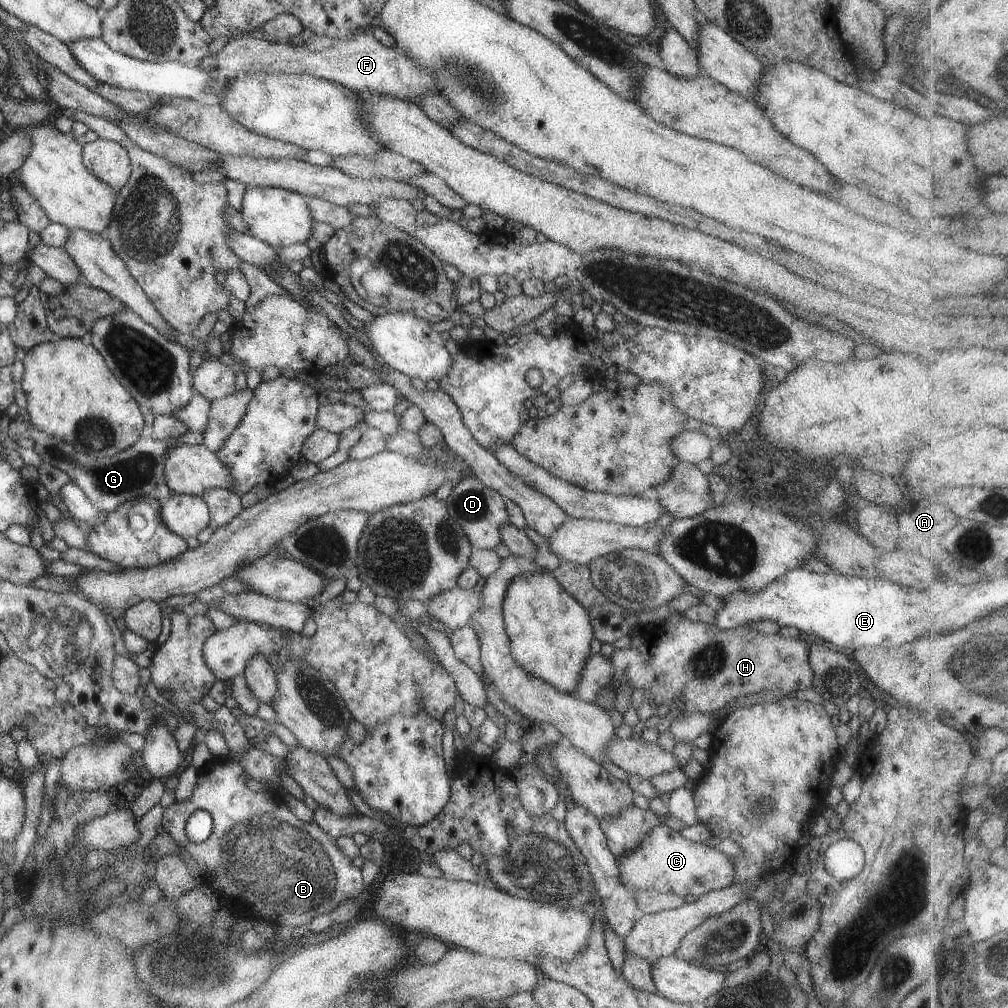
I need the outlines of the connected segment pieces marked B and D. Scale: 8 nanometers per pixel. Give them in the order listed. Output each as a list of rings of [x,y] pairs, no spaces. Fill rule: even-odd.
[[[212,758],[198,772],[189,797],[175,801],[162,812],[159,830],[167,832],[178,847],[183,847],[198,861],[204,875],[202,882],[207,890],[214,891],[217,888],[219,892],[225,892],[223,898],[232,904],[231,909],[237,919],[253,918],[266,921],[273,927],[307,925],[313,917],[321,913],[329,914],[344,900],[356,899],[362,902],[367,886],[365,880],[361,879],[360,868],[352,866],[351,859],[341,854],[334,846],[334,839],[323,832],[314,820],[306,824],[297,819],[290,811],[290,802],[284,801],[277,792],[269,789],[253,791],[245,785],[246,779],[242,768],[231,758]],[[194,809],[203,809],[212,818],[211,834],[200,843],[189,842],[184,829],[186,818]]]
[[[475,477],[461,479],[451,487],[450,495],[444,500],[450,518],[465,531],[473,549],[493,549],[500,542],[500,524],[508,522],[505,511],[506,500],[492,488],[486,487]]]

